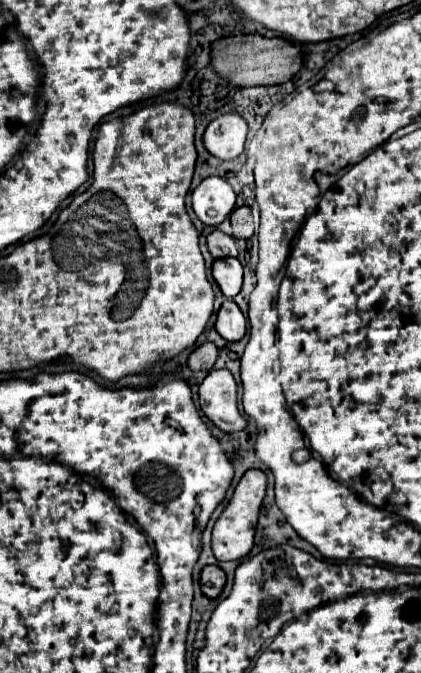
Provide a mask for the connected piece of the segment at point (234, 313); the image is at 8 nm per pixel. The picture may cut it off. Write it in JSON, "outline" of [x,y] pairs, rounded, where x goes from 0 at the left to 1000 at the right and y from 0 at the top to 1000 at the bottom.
{"outline":[[[534,446],[525,452],[520,467],[515,467],[515,478],[511,478],[511,490],[539,508],[563,508],[582,499],[587,478],[582,478],[577,464],[568,461],[568,455],[553,446]]]}

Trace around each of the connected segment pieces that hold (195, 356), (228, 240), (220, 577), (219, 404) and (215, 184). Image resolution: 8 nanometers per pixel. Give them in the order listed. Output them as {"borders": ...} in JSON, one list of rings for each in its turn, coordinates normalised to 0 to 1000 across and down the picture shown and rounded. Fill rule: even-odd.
{"borders":[[[[487,508],[482,514],[473,514],[473,517],[463,517],[463,520],[454,523],[444,541],[449,541],[449,547],[454,547],[458,553],[468,553],[468,550],[496,553],[496,550],[506,547],[511,535],[515,535],[515,514],[511,514],[506,508]]],[[[506,342],[496,351],[492,351],[492,368],[501,374],[506,383],[563,383],[563,366],[558,366],[558,354],[520,345],[520,342]]],[[[487,841],[477,847],[477,880],[492,889],[515,889],[534,871],[534,853],[520,841]]],[[[501,550],[492,556],[492,562],[477,568],[473,574],[473,603],[482,609],[482,615],[534,645],[549,645],[549,642],[563,642],[563,639],[577,639],[587,633],[582,621],[568,615],[568,606],[563,606],[563,588],[558,588],[558,579],[563,579],[563,571],[549,559],[544,550]]],[[[525,262],[487,264],[458,282],[458,315],[482,333],[525,333],[558,309],[558,285]]]]}

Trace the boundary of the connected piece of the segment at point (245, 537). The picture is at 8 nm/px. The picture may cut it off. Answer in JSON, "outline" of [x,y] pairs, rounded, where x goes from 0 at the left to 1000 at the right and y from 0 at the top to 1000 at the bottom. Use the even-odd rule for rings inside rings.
{"outline":[[[587,698],[577,704],[568,719],[558,722],[558,731],[553,731],[539,755],[530,758],[530,764],[520,767],[520,773],[506,782],[501,817],[515,832],[572,832],[577,826],[591,823],[591,817],[601,814],[601,793],[606,793],[606,782],[610,782],[615,755],[629,740],[629,728],[634,728],[634,707],[620,698]]]}

